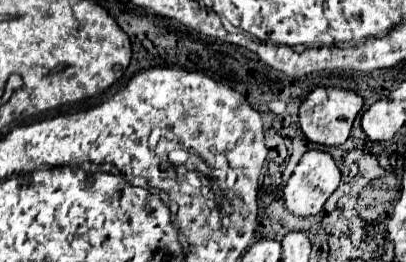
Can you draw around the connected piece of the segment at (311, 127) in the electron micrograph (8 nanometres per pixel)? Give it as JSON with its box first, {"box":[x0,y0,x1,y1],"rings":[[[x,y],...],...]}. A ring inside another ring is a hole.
{"box":[299,87,363,147],"rings":[[[317,87],[299,107],[299,125],[305,137],[313,143],[327,145],[327,147],[339,147],[349,139],[351,125],[357,117],[357,113],[363,107],[363,99],[355,95],[353,91],[345,89],[331,89],[331,87]]]}

